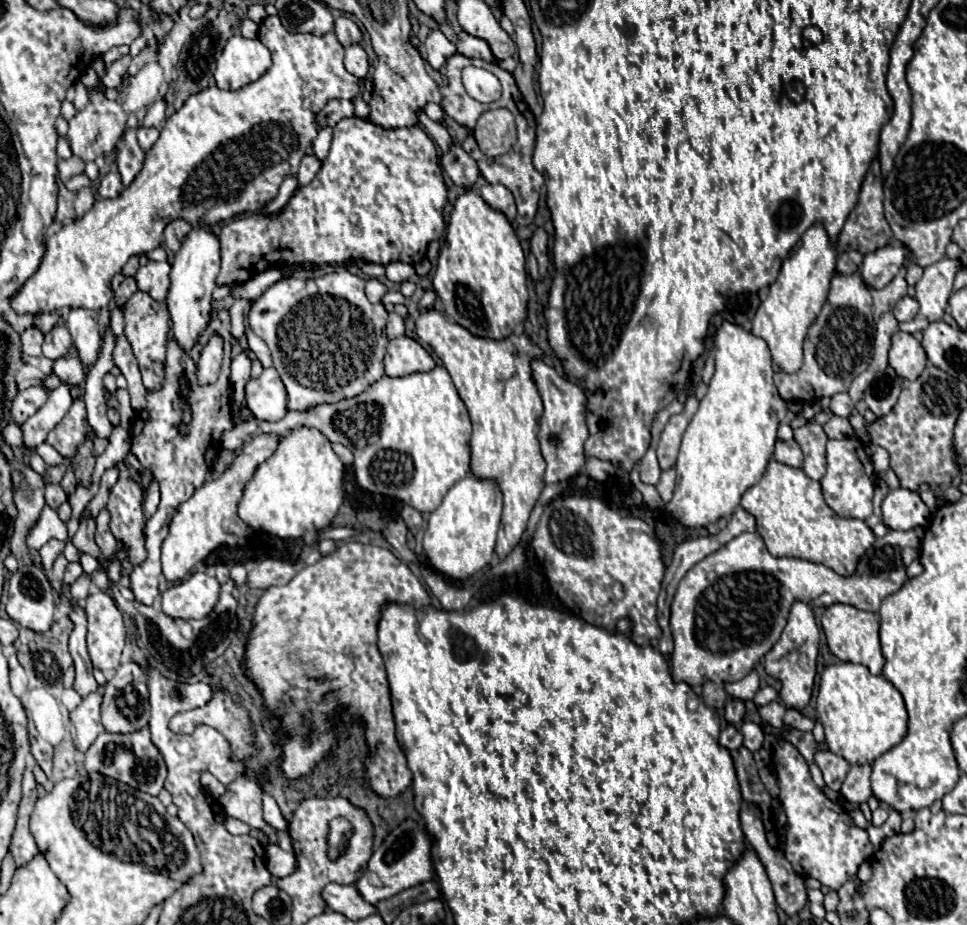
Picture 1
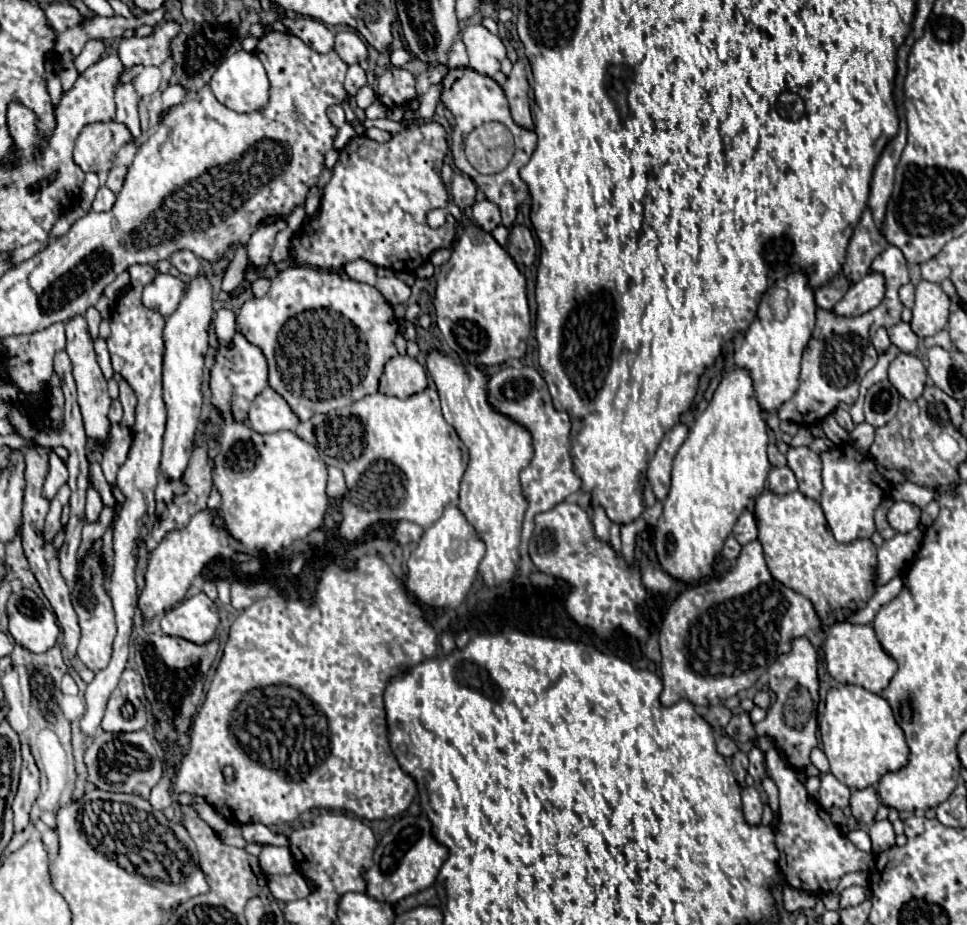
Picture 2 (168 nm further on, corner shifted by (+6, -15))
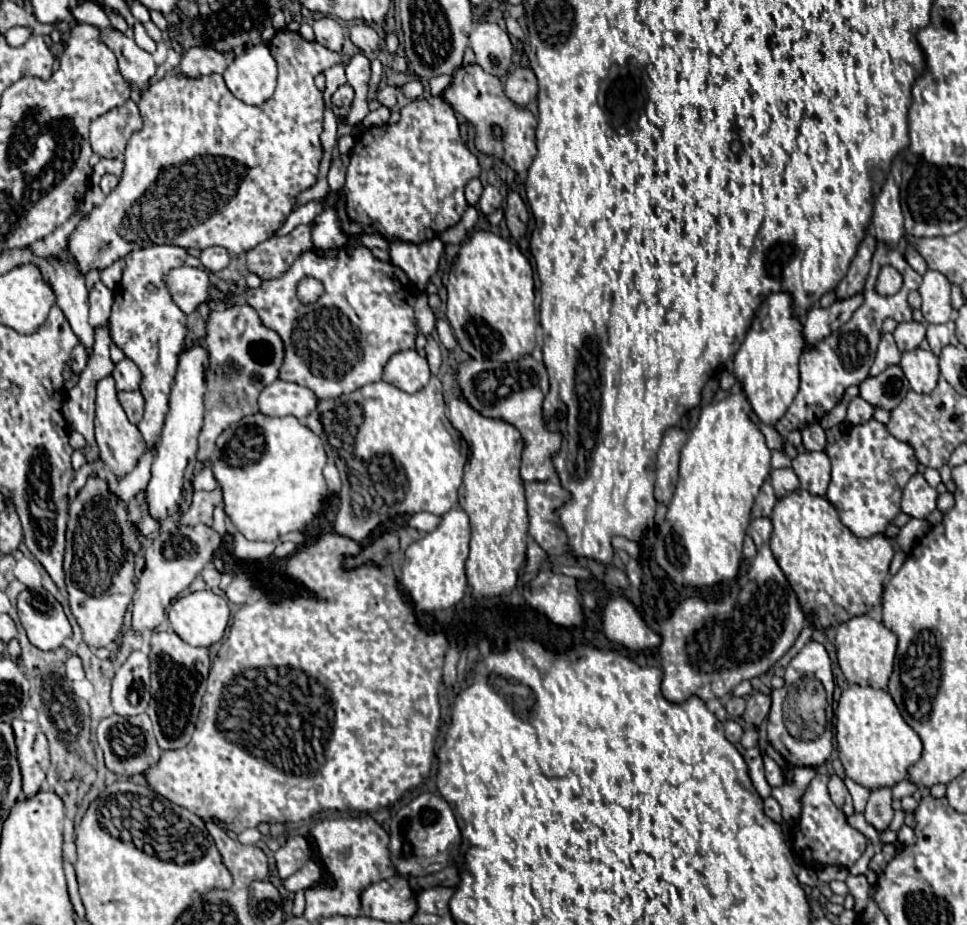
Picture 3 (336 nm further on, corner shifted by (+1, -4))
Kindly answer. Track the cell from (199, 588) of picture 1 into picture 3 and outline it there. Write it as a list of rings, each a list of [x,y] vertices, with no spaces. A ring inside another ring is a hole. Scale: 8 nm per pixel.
[[[203,589],[203,591],[195,591],[195,593],[189,593],[185,597],[179,597],[171,611],[169,611],[169,621],[171,621],[171,627],[173,631],[189,645],[197,645],[197,647],[209,647],[217,641],[221,641],[227,625],[229,625],[229,605],[227,605],[227,599],[209,591],[209,589]]]

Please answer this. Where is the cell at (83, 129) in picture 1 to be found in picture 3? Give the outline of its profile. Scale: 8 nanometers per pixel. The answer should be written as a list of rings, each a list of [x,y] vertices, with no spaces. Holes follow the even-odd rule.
[[[129,99],[127,105],[111,109],[91,123],[89,141],[93,153],[107,159],[121,157],[125,151],[125,143],[139,129],[141,129],[141,115],[137,103]]]

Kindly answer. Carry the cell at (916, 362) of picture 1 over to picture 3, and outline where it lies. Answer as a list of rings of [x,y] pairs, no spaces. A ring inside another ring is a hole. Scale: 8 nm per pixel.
[[[919,347],[913,351],[905,351],[901,353],[899,367],[903,369],[913,391],[931,393],[935,389],[939,367],[937,367],[937,357],[931,351],[923,351]]]

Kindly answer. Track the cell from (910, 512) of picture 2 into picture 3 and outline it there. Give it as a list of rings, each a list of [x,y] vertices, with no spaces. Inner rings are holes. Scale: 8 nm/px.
[[[917,473],[909,479],[909,483],[903,489],[901,511],[915,519],[925,519],[935,509],[935,501],[937,501],[937,491],[929,487],[923,475]]]

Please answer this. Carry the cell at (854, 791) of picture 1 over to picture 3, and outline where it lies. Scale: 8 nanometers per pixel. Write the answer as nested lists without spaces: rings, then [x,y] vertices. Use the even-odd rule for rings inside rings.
[[[877,787],[871,789],[867,807],[865,807],[865,819],[877,829],[877,831],[885,831],[889,821],[893,817],[893,809],[891,809],[891,789],[889,787]]]

